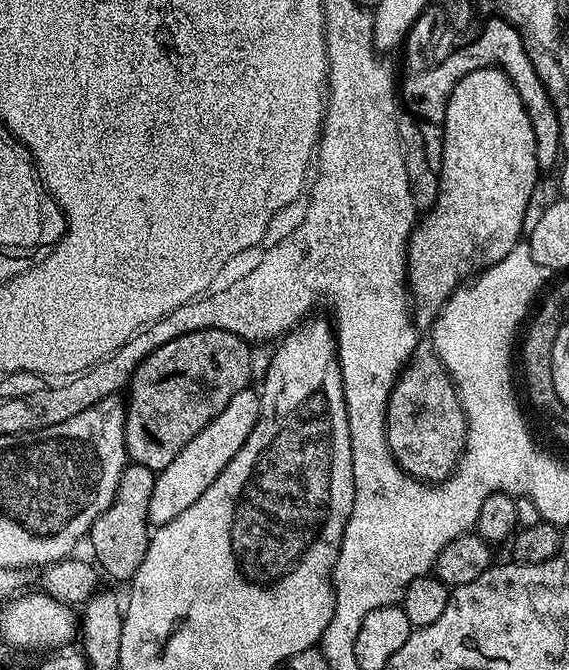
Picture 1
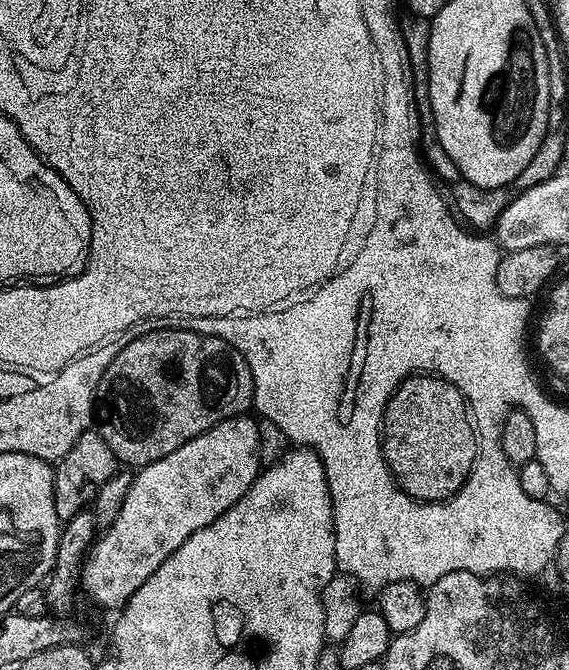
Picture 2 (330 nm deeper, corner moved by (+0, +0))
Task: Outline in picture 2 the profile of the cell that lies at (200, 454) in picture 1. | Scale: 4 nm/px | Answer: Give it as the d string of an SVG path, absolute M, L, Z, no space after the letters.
M251 415L231 416L229 420L210 426L206 434L190 438L186 446L178 446L174 454L158 458L158 462L139 469L132 477L130 494L118 510L118 518L97 535L84 557L79 587L96 604L119 610L202 526L210 526L238 498L250 490L262 471L257 421Z

